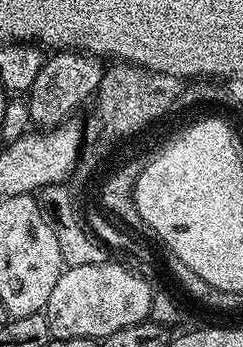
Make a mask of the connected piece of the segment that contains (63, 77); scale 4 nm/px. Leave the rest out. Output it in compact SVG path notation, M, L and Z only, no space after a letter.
M59 50L51 53L40 68L32 88L28 91L30 121L38 128L53 128L62 125L81 102L89 103L98 93L104 73L103 59L85 52Z

